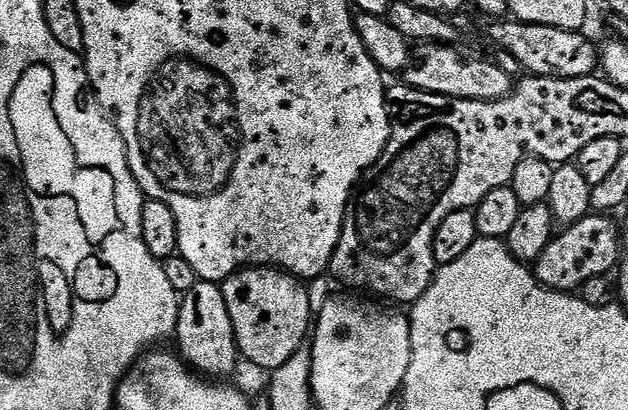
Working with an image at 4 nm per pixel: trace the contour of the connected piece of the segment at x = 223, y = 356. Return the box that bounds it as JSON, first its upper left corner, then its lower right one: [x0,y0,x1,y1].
[175,280,238,379]

